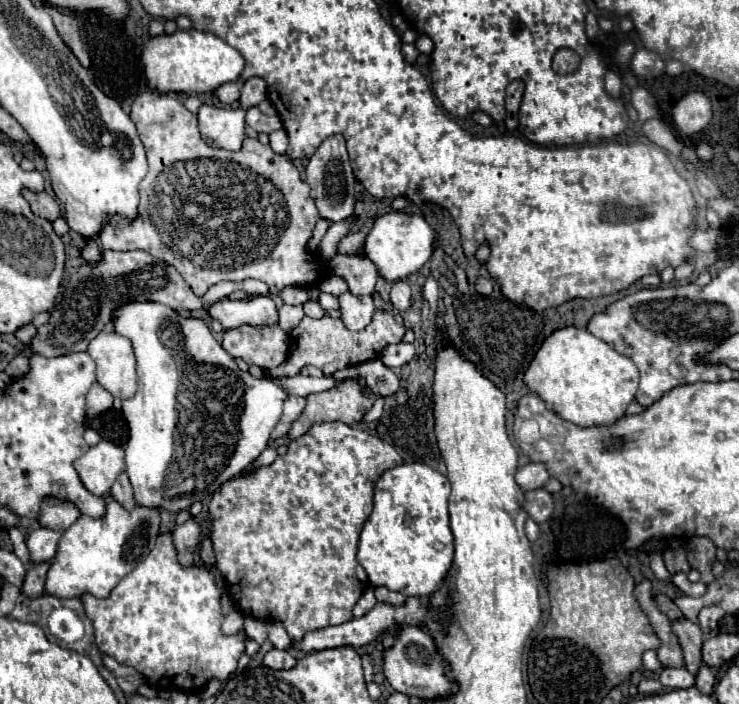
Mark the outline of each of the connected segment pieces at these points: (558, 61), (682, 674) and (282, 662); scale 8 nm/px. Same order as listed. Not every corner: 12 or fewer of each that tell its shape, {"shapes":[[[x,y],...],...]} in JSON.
{"shapes":[[[558,50],[554,70],[572,74],[580,64],[580,56],[572,50]],[[684,666],[662,668],[658,680],[666,688],[690,688],[696,676]],[[272,648],[264,656],[264,666],[288,670],[296,658],[288,650]]]}

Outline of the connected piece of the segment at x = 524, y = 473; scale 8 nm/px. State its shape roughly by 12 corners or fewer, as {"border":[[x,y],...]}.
{"border":[[542,462],[516,472],[524,492],[542,488],[550,474]]}

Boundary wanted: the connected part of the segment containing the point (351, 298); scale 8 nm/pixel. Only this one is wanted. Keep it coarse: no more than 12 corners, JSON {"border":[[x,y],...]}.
{"border":[[338,296],[342,322],[364,330],[376,310],[372,296]]}

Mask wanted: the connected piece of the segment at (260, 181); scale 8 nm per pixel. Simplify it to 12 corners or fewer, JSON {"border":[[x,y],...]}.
{"border":[[158,92],[130,112],[148,156],[106,250],[172,264],[196,296],[318,286],[310,186],[258,138],[200,138]]}

